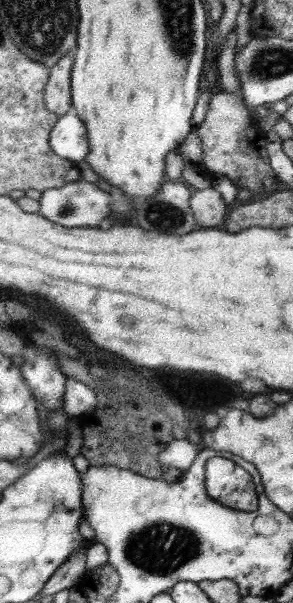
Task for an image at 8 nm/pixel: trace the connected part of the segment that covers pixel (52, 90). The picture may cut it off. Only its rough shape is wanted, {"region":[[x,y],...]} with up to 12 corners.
{"region":[[61,57],[49,69],[46,107],[58,117],[74,111],[73,58]]}

